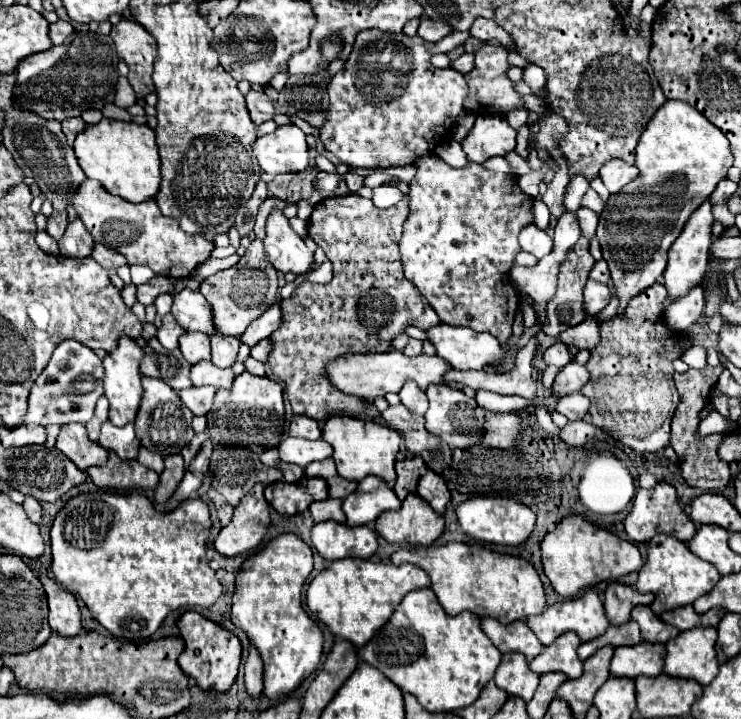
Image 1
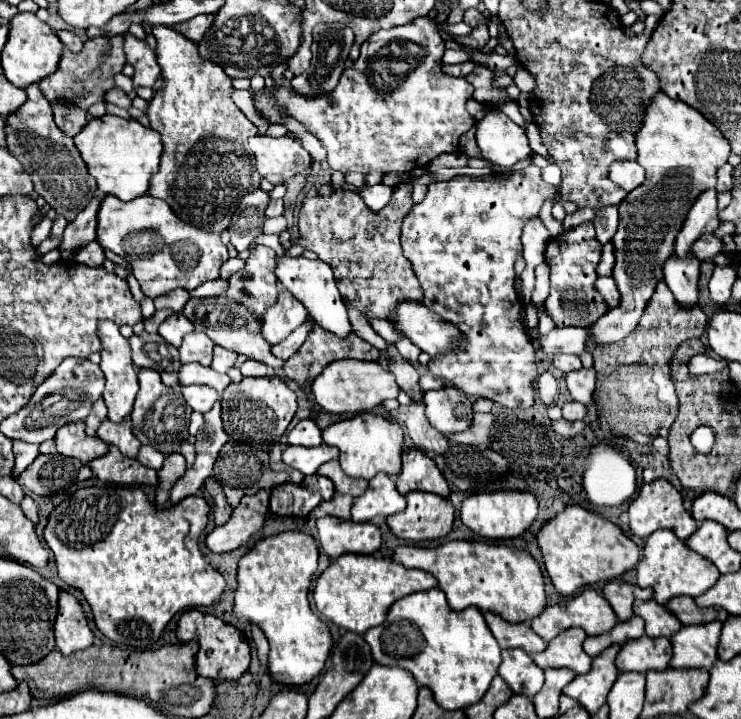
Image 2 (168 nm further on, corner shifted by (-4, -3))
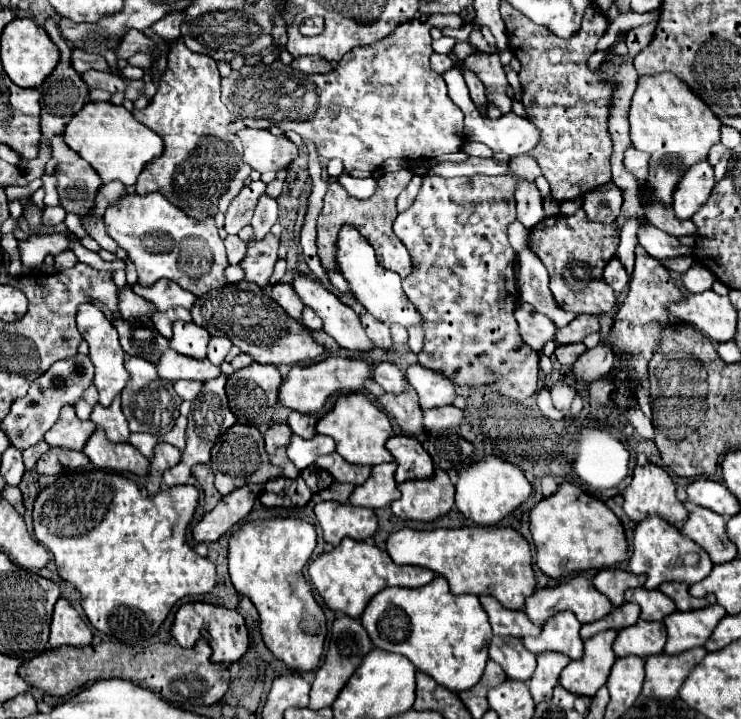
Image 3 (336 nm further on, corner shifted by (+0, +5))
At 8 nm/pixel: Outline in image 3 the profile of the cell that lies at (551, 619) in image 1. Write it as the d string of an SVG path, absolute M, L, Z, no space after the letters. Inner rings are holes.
M581 575L571 577L569 581L563 581L563 583L555 585L555 587L537 589L531 597L527 597L527 603L525 603L525 613L529 615L529 619L535 625L543 625L547 619L551 619L553 615L557 615L561 611L573 611L581 623L593 623L597 619L603 619L607 613L611 613L613 605L611 605L611 601L603 593L599 593L593 587L591 581L587 581Z

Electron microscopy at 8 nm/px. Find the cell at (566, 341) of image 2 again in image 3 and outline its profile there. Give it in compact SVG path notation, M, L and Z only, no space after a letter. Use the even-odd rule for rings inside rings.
M519 303L515 309L515 319L519 323L519 331L523 341L539 351L547 341L555 341L559 327L543 313L535 311L529 303Z

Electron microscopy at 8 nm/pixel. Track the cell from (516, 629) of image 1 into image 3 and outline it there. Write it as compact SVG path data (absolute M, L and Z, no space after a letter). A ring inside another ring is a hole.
M481 595L481 605L489 615L489 623L493 627L493 633L499 637L539 637L541 627L531 623L527 619L525 611L507 611L497 599L491 599L489 595Z

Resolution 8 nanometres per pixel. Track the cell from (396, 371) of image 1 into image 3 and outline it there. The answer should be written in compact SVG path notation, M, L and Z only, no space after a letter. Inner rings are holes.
M327 357L319 363L313 363L309 367L293 367L287 375L287 381L283 381L279 389L279 401L281 405L295 409L299 413L319 413L327 399L335 393L355 393L365 389L365 381L369 381L373 375L373 367L367 361L361 359L343 359L343 357Z

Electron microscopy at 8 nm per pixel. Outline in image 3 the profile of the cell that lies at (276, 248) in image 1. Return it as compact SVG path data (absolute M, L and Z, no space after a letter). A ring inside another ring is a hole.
M297 271L297 273L293 275L293 289L295 289L295 293L301 297L303 305L305 305L305 307L311 307L311 309L321 317L321 321L323 321L323 331L325 331L327 335L331 335L341 347L353 349L353 351L355 351L355 349L365 351L365 349L373 349L373 347L375 347L375 345L367 339L367 335L365 335L365 331L363 331L363 325L361 325L361 321L359 321L359 315L357 315L349 305L343 305L341 299L339 299L335 293L327 291L321 283L315 283L313 277Z

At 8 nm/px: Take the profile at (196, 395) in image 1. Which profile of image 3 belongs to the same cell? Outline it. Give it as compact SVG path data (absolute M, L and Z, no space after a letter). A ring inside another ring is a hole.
M179 379L179 381L175 381L173 389L177 391L177 395L179 395L181 399L193 401L193 399L199 395L199 391L203 389L203 383L199 383L199 381L183 381L183 379Z

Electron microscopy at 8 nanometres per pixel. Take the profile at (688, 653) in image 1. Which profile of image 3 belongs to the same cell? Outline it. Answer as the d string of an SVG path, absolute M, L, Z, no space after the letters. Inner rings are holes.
M711 605L687 613L675 611L667 615L667 619L663 621L669 633L665 653L679 655L683 651L703 647L723 617L725 617L725 609L721 605Z

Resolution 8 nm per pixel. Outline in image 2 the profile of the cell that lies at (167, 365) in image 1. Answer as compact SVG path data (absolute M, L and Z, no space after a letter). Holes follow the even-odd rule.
M141 331L139 335L129 337L129 347L131 347L131 357L137 367L147 367L155 369L163 383L167 387L177 387L177 373L181 367L179 361L179 351L171 347L167 341L159 337L159 333L147 333Z

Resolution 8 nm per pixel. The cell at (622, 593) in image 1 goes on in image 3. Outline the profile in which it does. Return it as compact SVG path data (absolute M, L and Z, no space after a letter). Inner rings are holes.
M601 569L593 579L593 585L603 595L607 595L615 607L619 607L625 603L625 591L629 587L639 587L639 577L623 569Z

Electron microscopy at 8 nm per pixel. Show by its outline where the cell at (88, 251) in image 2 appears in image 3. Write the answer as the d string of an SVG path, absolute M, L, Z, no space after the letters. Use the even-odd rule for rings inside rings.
M63 233L53 235L31 235L25 243L19 243L21 249L21 261L27 269L39 269L43 265L43 259L49 255L59 255L69 249L69 241L77 239L73 233L67 237Z

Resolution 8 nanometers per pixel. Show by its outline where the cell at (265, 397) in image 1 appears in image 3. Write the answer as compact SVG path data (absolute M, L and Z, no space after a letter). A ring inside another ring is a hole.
M253 363L253 365L229 375L225 391L227 391L227 399L229 399L229 409L235 413L237 423L269 427L273 423L273 417L279 407L281 383L283 383L283 379L281 379L277 367L267 367L261 363Z

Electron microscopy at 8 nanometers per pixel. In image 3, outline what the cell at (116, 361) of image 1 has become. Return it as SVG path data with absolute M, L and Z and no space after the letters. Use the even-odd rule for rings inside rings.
M91 303L79 307L79 311L77 311L77 329L83 335L83 339L89 343L89 357L95 365L95 381L93 383L99 389L99 403L103 407L109 407L113 403L113 399L117 395L121 395L121 391L127 387L127 381L129 381L129 373L123 365L125 351L119 345L117 331L115 331L113 323L105 317L105 313L101 309L97 309L95 305L91 305Z

